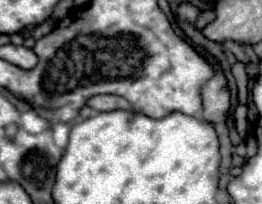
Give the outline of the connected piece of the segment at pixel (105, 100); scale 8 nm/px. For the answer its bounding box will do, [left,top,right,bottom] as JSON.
[87,95,131,111]

